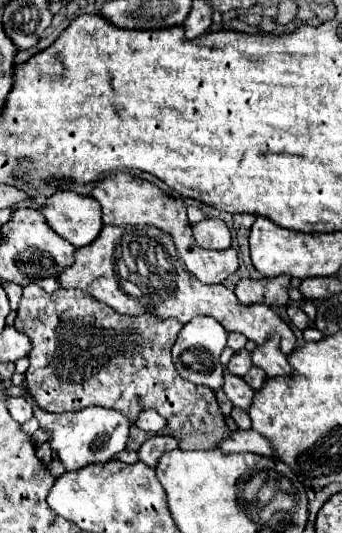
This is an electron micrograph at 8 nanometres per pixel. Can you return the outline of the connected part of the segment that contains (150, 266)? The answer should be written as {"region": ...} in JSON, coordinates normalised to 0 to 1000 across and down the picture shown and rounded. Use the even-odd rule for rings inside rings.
{"region":[[[301,424],[295,439],[284,443],[278,454],[260,462],[225,465],[219,469],[219,492],[202,499],[178,518],[173,518],[178,540],[231,540],[272,555],[289,567],[307,567],[319,578],[330,578],[348,589],[371,593],[406,593],[406,589],[453,589],[465,597],[518,597],[529,608],[547,608],[570,593],[617,593],[664,623],[699,623],[716,634],[740,638],[746,645],[769,645],[781,627],[816,627],[822,630],[822,660],[845,664],[863,653],[863,627],[839,604],[827,604],[787,574],[775,570],[740,570],[740,574],[711,574],[693,567],[681,544],[658,540],[652,533],[594,533],[576,522],[564,522],[541,495],[529,495],[529,484],[512,477],[506,450],[447,428],[447,424]]]}

